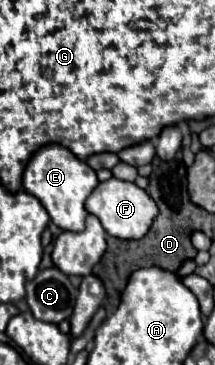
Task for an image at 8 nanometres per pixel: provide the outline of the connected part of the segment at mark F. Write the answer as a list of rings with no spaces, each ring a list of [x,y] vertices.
[[[114,177],[100,183],[90,193],[90,197],[84,203],[84,209],[90,215],[100,219],[100,223],[108,235],[118,237],[118,239],[142,239],[148,233],[154,217],[158,215],[158,207],[154,205],[154,201],[148,197],[148,193],[144,189],[140,189],[128,181],[118,181]]]

